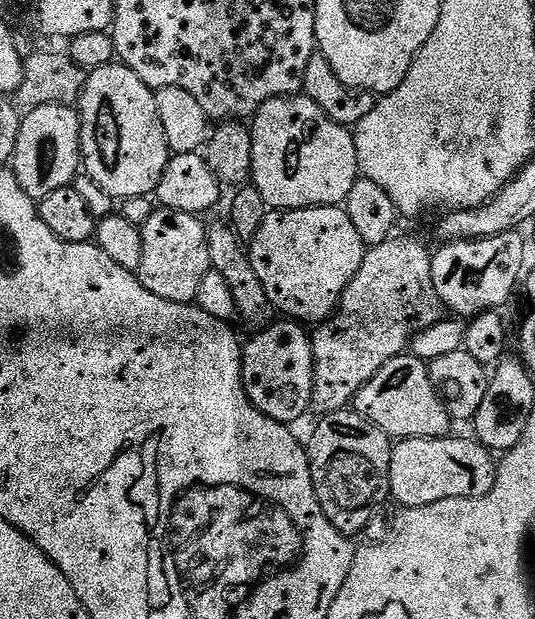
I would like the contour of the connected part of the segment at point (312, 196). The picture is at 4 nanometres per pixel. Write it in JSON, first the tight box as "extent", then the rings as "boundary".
{"extent":[250,95,360,210],"boundary":[[[291,95],[268,99],[253,114],[250,125],[252,135],[252,185],[263,196],[271,210],[311,209],[313,205],[341,206],[348,199],[348,191],[360,180],[358,152],[354,134],[349,128],[336,123],[312,99],[305,95]]]}

